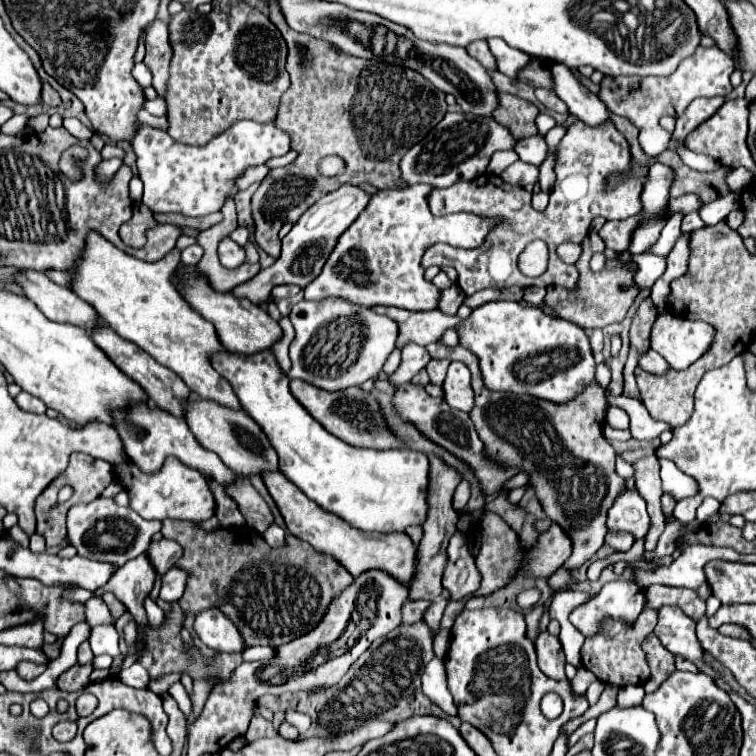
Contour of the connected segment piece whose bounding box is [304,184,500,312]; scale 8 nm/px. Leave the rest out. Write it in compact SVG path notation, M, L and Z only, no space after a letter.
M414 184L404 190L376 192L352 222L352 228L342 232L320 276L306 286L306 300L322 302L326 298L342 298L362 306L384 304L412 312L438 310L440 290L424 280L424 268L420 264L424 250L436 242L456 248L480 248L500 220L472 212L436 218L428 208L432 190L434 186L430 184Z

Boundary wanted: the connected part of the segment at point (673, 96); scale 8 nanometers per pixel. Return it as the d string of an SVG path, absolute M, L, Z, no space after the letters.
M698 48L690 58L682 60L678 70L666 78L610 78L606 76L600 84L600 100L618 116L626 116L640 130L640 146L648 156L658 156L668 149L671 134L660 128L660 116L678 118L680 112L698 96L726 96L732 90L730 74L734 64L720 48Z

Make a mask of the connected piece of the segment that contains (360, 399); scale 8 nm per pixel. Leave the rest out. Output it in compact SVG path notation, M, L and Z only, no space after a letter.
M290 380L290 390L294 398L336 438L344 440L350 446L364 446L364 448L402 448L402 444L392 436L390 430L386 430L386 422L380 414L380 408L372 394L362 392L360 388L348 388L344 392L324 392L322 388L316 388L312 384L306 384L304 380Z

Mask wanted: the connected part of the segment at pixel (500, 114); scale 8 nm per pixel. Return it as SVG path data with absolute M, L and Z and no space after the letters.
M500 92L498 94L498 108L492 112L492 116L500 124L508 126L512 130L512 134L516 134L518 140L538 134L538 128L534 124L536 116L538 116L538 108L532 102L522 100L518 96Z

